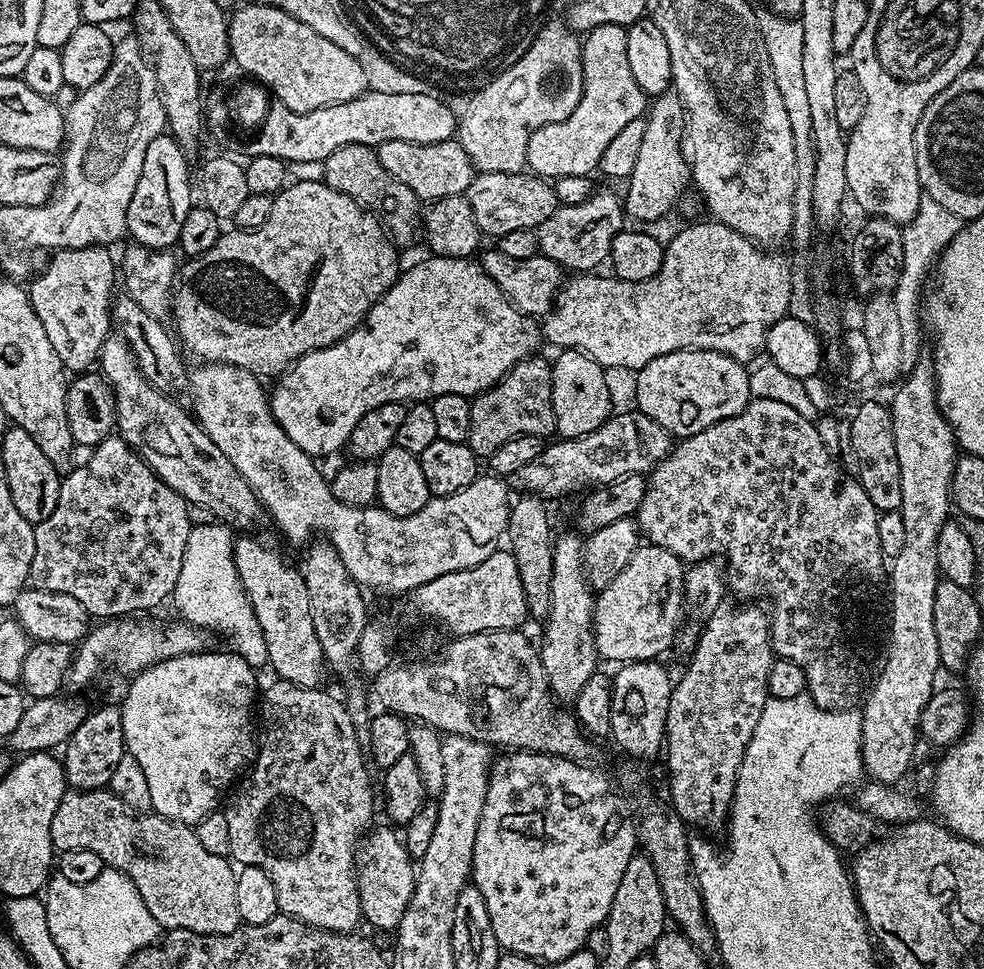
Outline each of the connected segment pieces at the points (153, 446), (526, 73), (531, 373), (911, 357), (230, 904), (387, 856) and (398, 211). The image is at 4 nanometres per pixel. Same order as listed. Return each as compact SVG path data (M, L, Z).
M109 338L105 341L98 368L108 379L116 399L116 428L120 439L125 440L150 465L163 484L170 486L170 490L178 493L189 505L198 504L212 510L217 521L236 530L248 530L262 516L260 499L246 478L234 470L234 462L230 462L230 458L226 458L226 454L210 442L200 425L176 405L179 403L173 397L162 395L144 377L124 340Z
M563 19L552 20L543 29L537 31L532 44L505 72L493 76L483 87L467 97L468 105L458 116L458 139L462 150L470 154L470 162L477 172L493 172L494 174L510 174L525 171L528 159L526 146L534 135L534 130L542 130L542 126L550 126L554 122L562 122L574 114L574 106L582 102L584 93L584 63L582 62L582 40L577 33L568 27Z
M533 354L514 365L496 385L487 388L486 391L472 400L470 406L470 434L468 435L467 446L476 457L487 458L494 454L494 450L498 450L498 446L510 442L510 438L518 438L519 436L548 438L555 433L555 430L554 402L552 401L552 366L547 359L544 361L540 354Z
M921 195L918 212L911 223L903 225L901 229L903 234L902 270L900 271L896 287L892 291L902 331L901 373L907 374L912 372L913 367L922 358L922 352L920 352L922 346L920 338L920 328L922 332L920 321L922 292L920 296L920 290L926 280L927 274L929 277L931 270L935 267L936 261L939 260L939 256L944 252L949 242L959 234L963 225L964 222L956 214L947 210L946 206L939 205L938 202L934 201L934 198Z
M95 788L85 792L65 791L58 810L54 810L54 822L50 822L52 847L57 853L66 850L94 850L98 858L110 868L117 868L142 894L146 910L154 914L161 929L190 930L203 936L225 936L239 928L242 921L238 914L238 897L236 895L236 872L225 857L209 854L198 842L195 827L177 820L168 820L157 812L141 814L122 802L108 788Z
M388 828L381 832L369 831L361 839L356 849L356 885L361 917L374 927L391 933L402 922L402 914L406 914L406 906L414 894L416 868L403 839Z
M351 144L334 150L323 161L325 184L334 190L354 198L357 202L375 214L382 221L387 235L397 249L405 250L415 240L419 241L422 236L422 201L410 190L410 186L398 182L378 162L378 154L375 147L367 144Z

